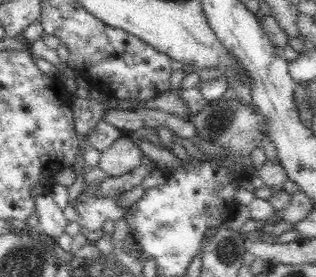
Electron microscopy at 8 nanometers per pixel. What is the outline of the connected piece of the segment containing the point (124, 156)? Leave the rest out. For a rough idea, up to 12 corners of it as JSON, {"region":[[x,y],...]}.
{"region":[[124,132],[102,152],[99,166],[118,177],[145,159],[136,139]]}

